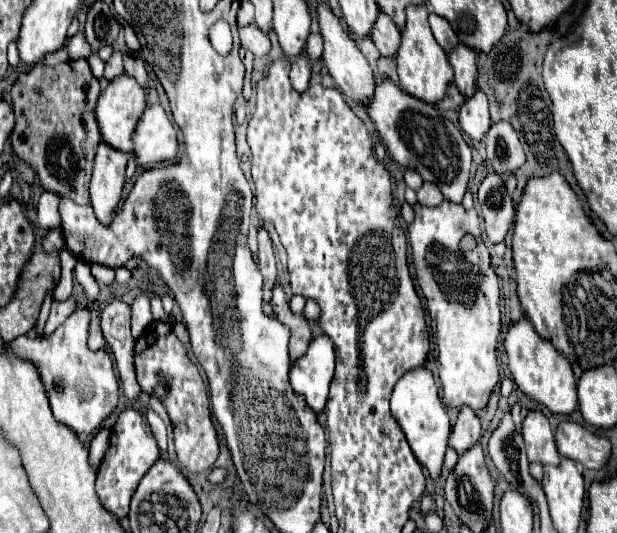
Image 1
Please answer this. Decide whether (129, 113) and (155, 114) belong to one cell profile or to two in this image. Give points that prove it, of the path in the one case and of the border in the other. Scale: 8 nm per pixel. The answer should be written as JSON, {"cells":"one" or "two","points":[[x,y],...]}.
{"cells":"two","points":[[131,154],[136,128],[138,127],[140,118],[144,115],[144,112],[146,111],[147,105],[149,105],[149,103]]}

